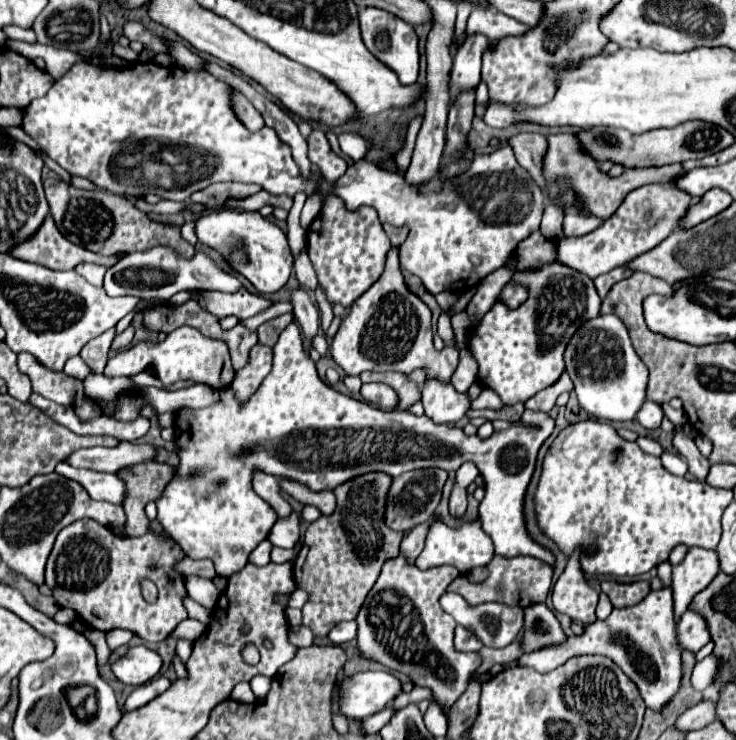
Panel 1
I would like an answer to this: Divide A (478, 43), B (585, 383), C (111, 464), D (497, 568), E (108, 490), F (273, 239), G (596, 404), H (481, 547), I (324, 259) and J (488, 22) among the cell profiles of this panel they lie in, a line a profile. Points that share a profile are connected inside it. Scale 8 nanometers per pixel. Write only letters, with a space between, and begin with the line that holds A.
A
B G
C
D
E
F
H
I
J

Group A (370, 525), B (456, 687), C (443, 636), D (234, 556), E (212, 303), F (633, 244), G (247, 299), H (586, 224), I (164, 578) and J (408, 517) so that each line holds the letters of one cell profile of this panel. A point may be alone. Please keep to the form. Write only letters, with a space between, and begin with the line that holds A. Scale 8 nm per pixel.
A
B C
D
E G
F
H
I
J

